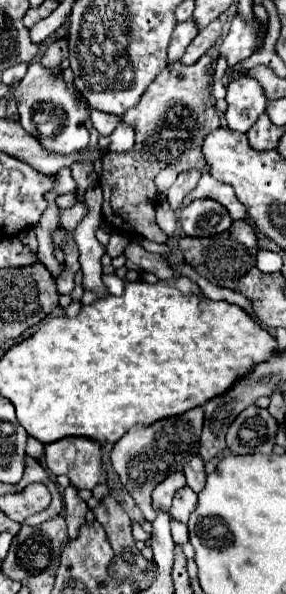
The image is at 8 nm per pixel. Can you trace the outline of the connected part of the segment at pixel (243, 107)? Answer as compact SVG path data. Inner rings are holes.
M239 75L227 85L227 103L229 109L225 113L227 125L233 131L247 133L257 117L267 109L267 97L251 75Z

